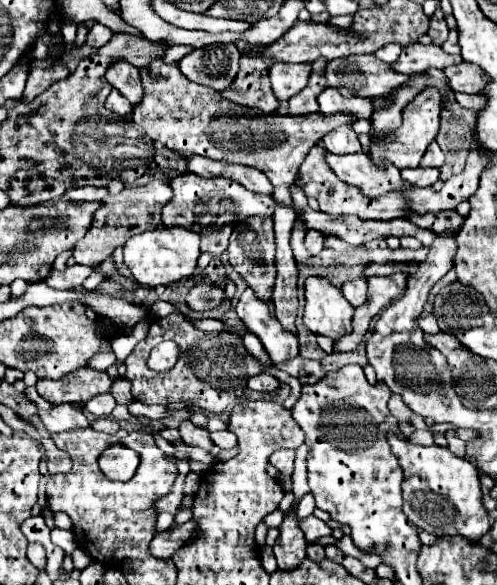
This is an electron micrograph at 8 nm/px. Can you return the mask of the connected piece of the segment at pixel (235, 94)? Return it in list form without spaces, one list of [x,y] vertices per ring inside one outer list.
[[[248,55],[240,57],[238,77],[234,79],[234,85],[222,93],[222,97],[246,107],[262,109],[264,113],[274,113],[280,107],[280,101],[270,87],[268,65],[262,59]]]

